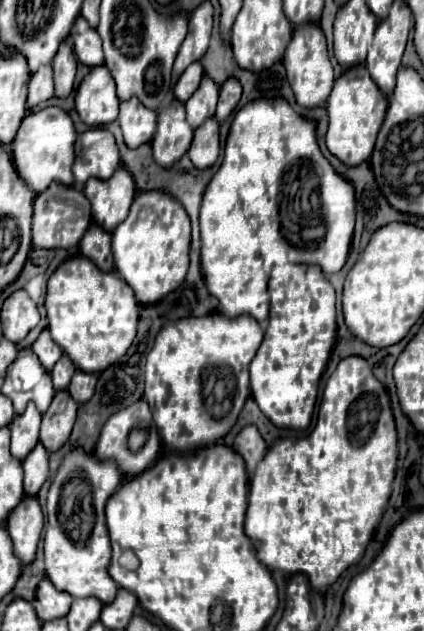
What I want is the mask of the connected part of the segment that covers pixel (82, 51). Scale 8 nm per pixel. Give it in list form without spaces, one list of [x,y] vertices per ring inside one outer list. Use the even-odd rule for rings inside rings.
[[[77,17],[75,25],[71,29],[71,45],[81,63],[87,67],[95,67],[103,63],[103,51],[101,51],[101,39],[97,31],[83,19]]]

